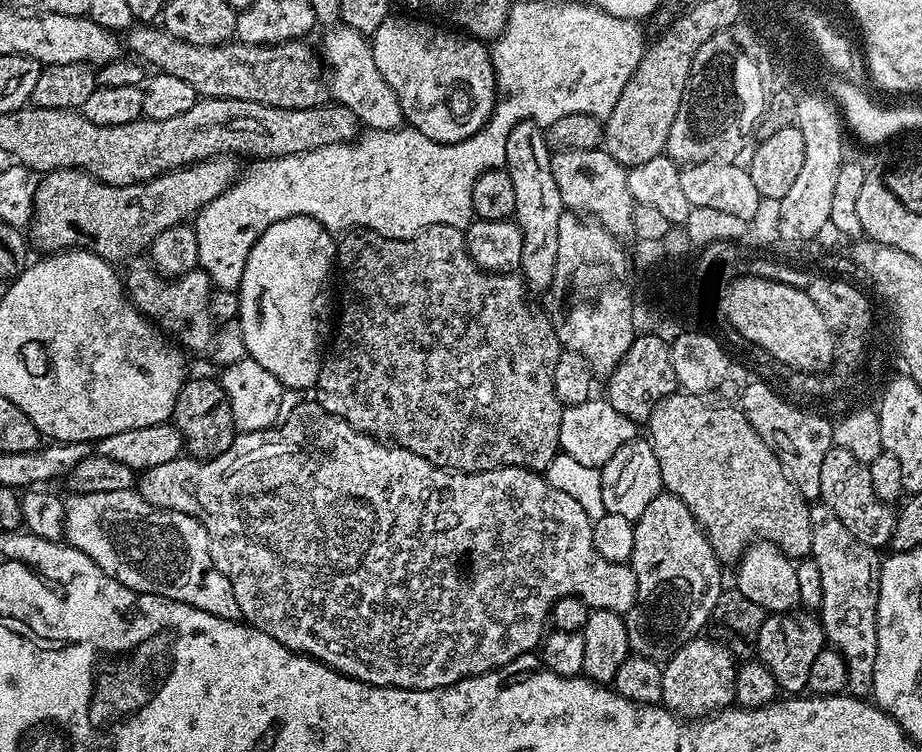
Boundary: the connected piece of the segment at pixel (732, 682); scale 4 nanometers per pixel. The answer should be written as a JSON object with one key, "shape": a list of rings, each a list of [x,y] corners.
{"shape":[[[692,639],[679,645],[671,659],[663,665],[663,707],[685,721],[696,722],[731,709],[736,698],[737,661],[732,661],[731,654],[722,645],[704,639]]]}

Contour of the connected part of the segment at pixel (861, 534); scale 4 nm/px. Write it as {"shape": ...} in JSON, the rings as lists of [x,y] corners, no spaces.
{"shape":[[[835,446],[826,454],[820,471],[820,500],[838,514],[838,522],[842,522],[854,538],[873,546],[887,541],[890,529],[888,512],[884,509],[887,507],[876,495],[869,465],[858,462],[854,454],[846,454],[846,450]]]}

